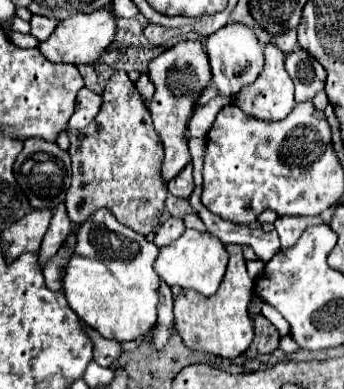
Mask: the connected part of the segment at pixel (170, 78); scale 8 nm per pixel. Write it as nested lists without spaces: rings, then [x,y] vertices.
[[[178,42],[174,48],[162,52],[148,64],[148,76],[156,86],[154,98],[148,104],[148,110],[154,120],[154,128],[164,144],[164,160],[162,160],[162,180],[172,180],[188,162],[188,140],[186,140],[186,122],[194,110],[196,98],[210,84],[210,66],[204,46],[200,42]]]

